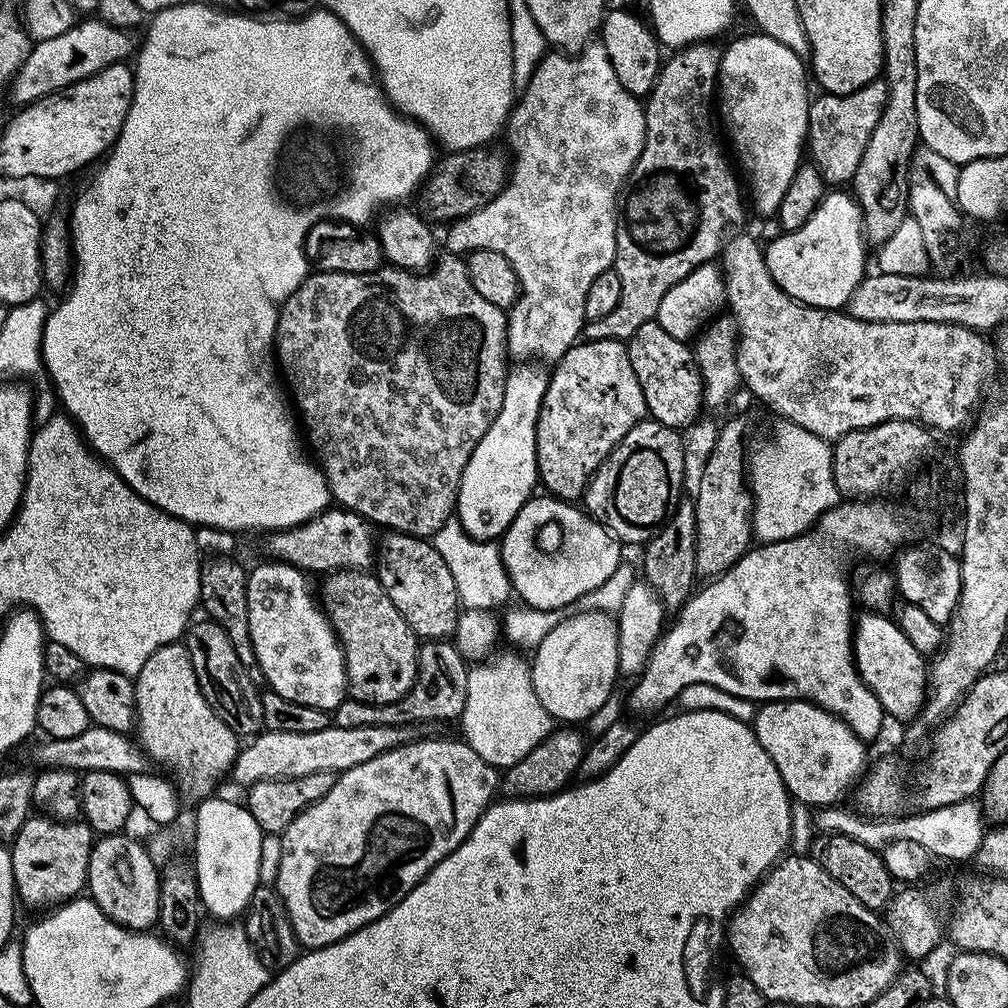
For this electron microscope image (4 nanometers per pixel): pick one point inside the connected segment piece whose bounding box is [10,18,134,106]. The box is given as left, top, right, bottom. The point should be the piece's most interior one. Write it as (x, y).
(86, 49)

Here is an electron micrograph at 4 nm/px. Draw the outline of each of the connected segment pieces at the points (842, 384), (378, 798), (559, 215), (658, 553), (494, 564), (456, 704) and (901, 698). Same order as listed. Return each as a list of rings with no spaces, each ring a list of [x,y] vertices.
[[[751,234],[745,236],[729,235],[722,245],[722,261],[724,273],[722,279],[726,286],[727,311],[736,321],[736,369],[740,375],[740,384],[748,387],[766,407],[780,415],[781,421],[802,426],[802,430],[810,430],[810,434],[818,434],[818,438],[835,442],[842,439],[850,430],[869,428],[887,420],[914,420],[929,430],[940,432],[956,432],[967,429],[973,423],[974,413],[981,407],[980,395],[988,384],[988,379],[998,372],[998,357],[995,347],[988,344],[983,335],[973,328],[958,326],[957,324],[943,324],[942,322],[862,322],[858,318],[848,315],[844,310],[830,308],[815,308],[809,304],[798,302],[790,298],[776,285],[770,270],[766,266],[764,248],[761,241]]]
[[[417,738],[412,743],[398,746],[386,754],[378,754],[378,758],[370,758],[370,762],[362,762],[362,766],[354,766],[350,770],[339,773],[334,786],[330,786],[330,794],[326,794],[326,798],[302,810],[302,814],[298,814],[298,818],[294,818],[294,822],[290,822],[288,829],[279,837],[280,861],[276,864],[274,887],[280,901],[284,903],[284,909],[290,918],[290,926],[294,926],[296,941],[308,950],[325,948],[337,944],[339,940],[346,939],[358,929],[365,928],[370,922],[385,916],[395,904],[406,898],[406,894],[410,894],[410,890],[414,890],[414,886],[418,886],[418,882],[422,882],[422,878],[426,878],[426,874],[430,874],[430,870],[434,870],[434,866],[438,866],[438,862],[442,862],[442,858],[446,858],[468,837],[470,830],[480,821],[484,809],[493,803],[497,792],[497,769],[484,762],[471,746],[460,738],[457,740]]]
[[[589,42],[575,54],[565,54],[559,50],[549,51],[544,57],[541,58],[540,64],[533,72],[533,76],[530,78],[530,82],[525,86],[524,90],[519,93],[518,102],[513,103],[512,110],[508,114],[506,121],[506,133],[508,132],[508,144],[506,143],[507,151],[510,153],[510,175],[508,177],[508,183],[504,185],[503,190],[494,197],[490,202],[486,202],[486,206],[482,206],[477,212],[472,212],[466,217],[463,217],[451,225],[452,228],[448,232],[448,236],[452,240],[468,240],[467,247],[469,249],[474,248],[489,248],[490,250],[498,250],[498,254],[504,255],[504,257],[510,262],[510,266],[514,266],[514,274],[518,274],[518,282],[520,283],[520,297],[516,299],[515,304],[512,305],[510,311],[507,313],[508,318],[508,343],[506,345],[507,351],[512,352],[517,357],[517,361],[524,362],[529,358],[535,358],[540,362],[555,362],[561,360],[569,350],[572,349],[572,345],[577,343],[581,339],[585,318],[584,311],[586,310],[586,293],[590,290],[591,284],[594,282],[594,278],[598,278],[598,274],[602,274],[607,268],[613,267],[616,263],[616,218],[618,215],[618,197],[621,195],[624,180],[630,174],[630,170],[634,166],[634,162],[638,158],[638,154],[642,150],[644,145],[644,104],[641,103],[637,97],[629,94],[622,86],[622,82],[618,82],[618,74],[614,74],[614,66],[610,66],[610,58],[606,58],[606,46],[599,42]]]
[[[681,499],[672,512],[672,517],[666,521],[660,528],[659,532],[654,533],[651,540],[643,545],[644,552],[644,570],[642,566],[643,579],[651,585],[652,589],[657,592],[664,602],[665,609],[679,610],[683,604],[688,601],[688,597],[694,591],[696,575],[696,505],[691,499]]]
[[[456,518],[448,520],[438,529],[435,536],[431,537],[431,542],[438,554],[442,554],[450,574],[454,574],[454,582],[458,586],[460,602],[464,608],[492,612],[507,602],[508,596],[510,597],[508,571],[504,569],[504,559],[495,543],[468,536]]]
[[[451,639],[424,640],[420,644],[416,677],[410,690],[403,698],[393,704],[363,704],[361,700],[345,698],[339,706],[332,709],[330,713],[331,723],[342,730],[351,730],[358,726],[421,726],[420,724],[440,724],[443,720],[459,721],[463,714],[463,707],[466,706],[469,667],[469,661],[465,660]]]
[[[865,611],[863,615],[855,617],[852,633],[852,659],[856,662],[856,673],[884,707],[885,717],[892,719],[893,716],[896,720],[911,722],[924,709],[924,697],[928,695],[928,664],[925,653],[914,650],[910,638],[902,634],[902,630],[891,615],[869,611]]]

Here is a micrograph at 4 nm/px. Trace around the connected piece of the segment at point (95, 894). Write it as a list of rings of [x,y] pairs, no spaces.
[[[104,834],[92,845],[90,866],[88,867],[87,895],[116,924],[131,928],[134,932],[151,929],[158,921],[158,894],[160,893],[161,873],[158,865],[151,860],[143,843],[131,840],[128,834]]]

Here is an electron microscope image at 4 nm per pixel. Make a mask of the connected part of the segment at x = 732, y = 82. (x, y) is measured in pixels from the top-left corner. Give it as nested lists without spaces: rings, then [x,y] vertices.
[[[763,34],[744,36],[736,40],[727,49],[723,49],[720,57],[720,75],[718,77],[718,116],[724,119],[724,128],[732,139],[732,148],[736,151],[735,163],[740,163],[739,171],[744,171],[743,179],[746,188],[752,191],[750,204],[756,207],[755,215],[760,218],[775,217],[782,204],[782,197],[790,182],[794,182],[794,174],[800,169],[802,157],[806,152],[808,134],[808,84],[804,81],[806,64],[801,56],[794,54],[781,42]]]

